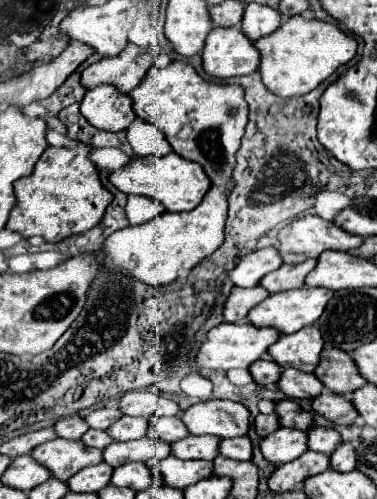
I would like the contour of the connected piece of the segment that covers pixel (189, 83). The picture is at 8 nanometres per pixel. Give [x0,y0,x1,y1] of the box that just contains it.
[105,61,247,287]

